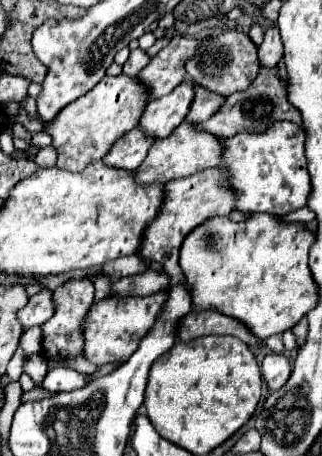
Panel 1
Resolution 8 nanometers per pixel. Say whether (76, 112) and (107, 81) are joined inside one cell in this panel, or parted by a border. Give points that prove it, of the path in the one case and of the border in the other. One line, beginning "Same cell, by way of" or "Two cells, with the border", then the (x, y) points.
Same cell, by way of (89, 111), (115, 89)

